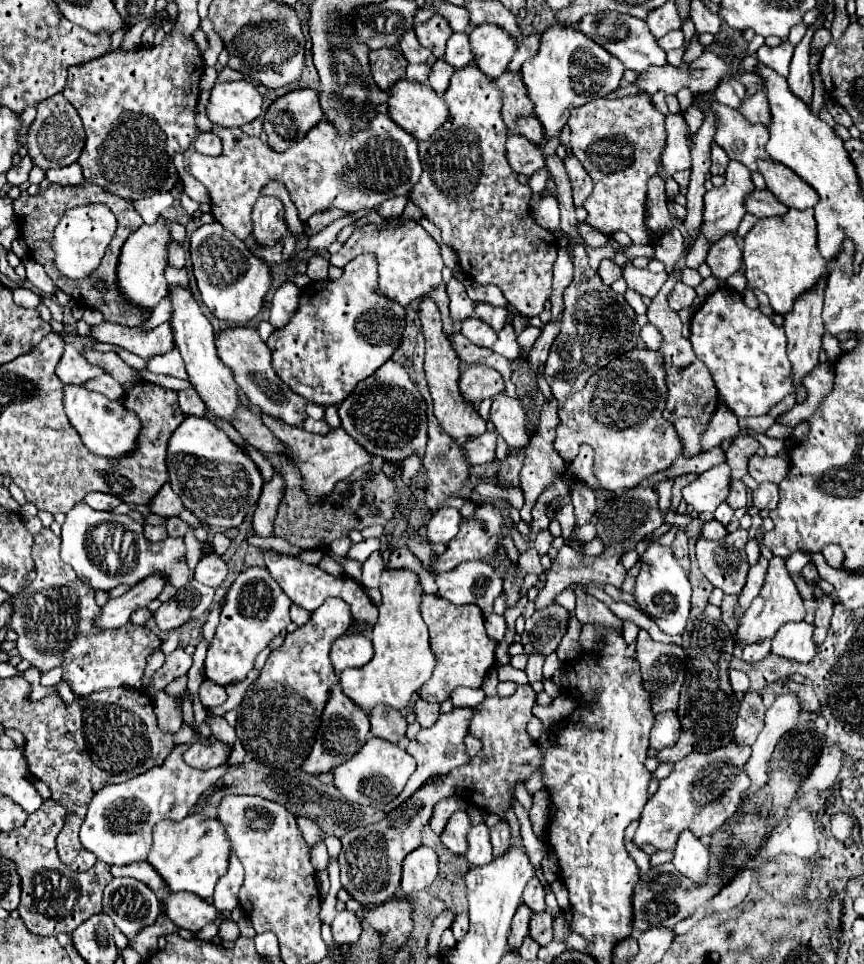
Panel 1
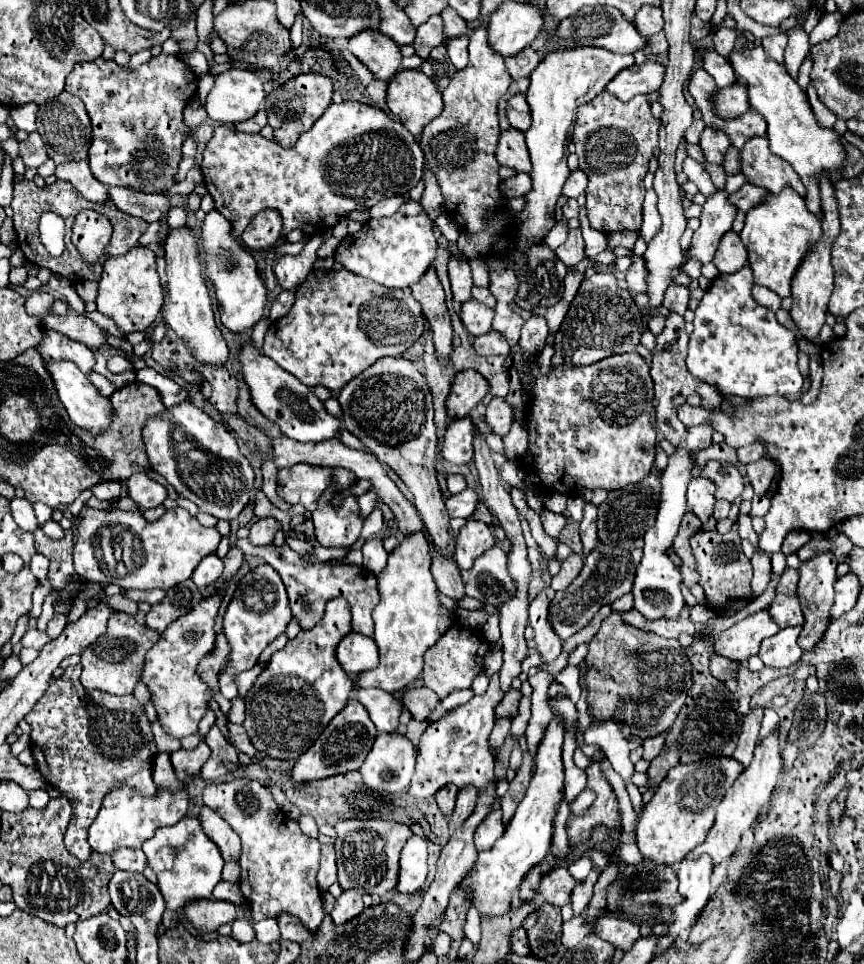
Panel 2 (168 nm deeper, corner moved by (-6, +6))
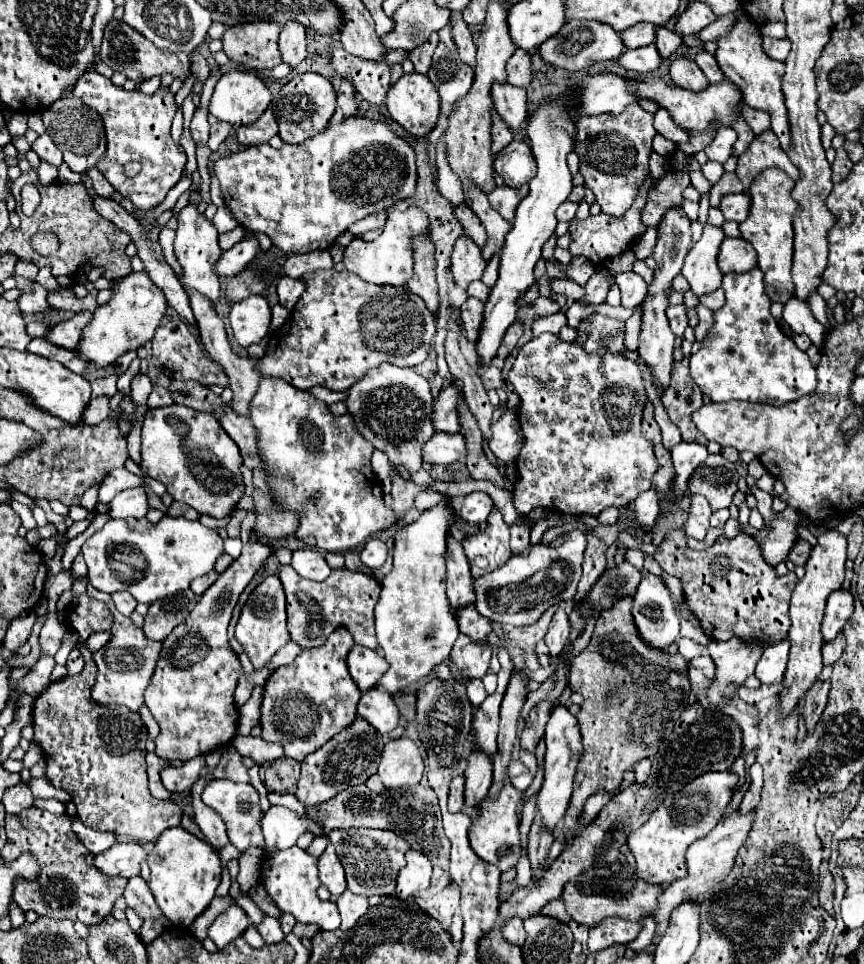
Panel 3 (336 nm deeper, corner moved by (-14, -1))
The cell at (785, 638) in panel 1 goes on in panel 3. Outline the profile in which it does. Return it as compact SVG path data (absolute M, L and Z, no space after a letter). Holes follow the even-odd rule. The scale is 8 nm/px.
M783 639L763 651L763 657L759 659L755 669L755 675L759 677L761 683L783 681L787 671L787 661L789 661L789 649L791 649L791 641Z

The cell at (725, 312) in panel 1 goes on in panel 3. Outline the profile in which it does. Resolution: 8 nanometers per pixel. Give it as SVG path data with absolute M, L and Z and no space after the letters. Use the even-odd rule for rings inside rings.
M751 269L747 273L727 273L723 275L721 287L725 291L725 305L713 311L715 323L709 327L701 349L691 355L691 377L699 385L703 395L715 403L737 399L737 401L753 401L753 403L769 403L769 405L785 405L805 395L811 395L817 387L815 367L811 365L807 353L799 351L793 339L787 337L781 331L779 323L771 317L769 313L771 299L765 293L761 269Z

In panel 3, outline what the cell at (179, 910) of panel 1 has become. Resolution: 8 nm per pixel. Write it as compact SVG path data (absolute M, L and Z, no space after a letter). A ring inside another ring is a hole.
M231 905L225 913L221 913L215 923L209 927L209 939L217 947L229 945L233 939L237 939L249 925L247 913L239 905Z

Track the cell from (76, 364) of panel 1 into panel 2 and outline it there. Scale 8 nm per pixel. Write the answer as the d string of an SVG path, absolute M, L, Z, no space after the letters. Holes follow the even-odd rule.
M43 328L43 338L37 344L39 354L43 354L43 358L47 358L47 362L51 360L71 360L79 366L79 370L83 374L89 374L93 370L95 364L95 354L91 348L55 332L55 330L47 330Z

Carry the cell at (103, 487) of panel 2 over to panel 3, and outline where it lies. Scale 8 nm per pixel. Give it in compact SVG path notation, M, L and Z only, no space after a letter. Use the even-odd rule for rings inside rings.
M115 469L103 479L103 485L99 487L99 501L109 505L115 495L119 495L129 487L139 487L139 485L143 485L143 481L137 475L129 473L127 469Z

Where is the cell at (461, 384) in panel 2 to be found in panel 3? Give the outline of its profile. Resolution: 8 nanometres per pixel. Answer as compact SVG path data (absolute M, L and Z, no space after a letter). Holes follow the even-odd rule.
M449 385L447 389L441 391L441 395L435 399L435 429L445 431L445 433L457 433L461 423L459 423L459 413L457 413L457 403L461 399L461 387Z

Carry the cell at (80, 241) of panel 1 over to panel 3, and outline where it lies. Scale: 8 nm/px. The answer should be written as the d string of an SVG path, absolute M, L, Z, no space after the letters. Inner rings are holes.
M133 271L127 277L113 279L111 291L113 295L109 303L95 309L93 321L83 331L79 343L79 353L83 353L83 357L87 357L91 363L97 363L99 367L115 363L115 359L125 351L135 351L137 347L151 341L155 329L161 325L161 319L169 309L165 293L149 279L145 271Z

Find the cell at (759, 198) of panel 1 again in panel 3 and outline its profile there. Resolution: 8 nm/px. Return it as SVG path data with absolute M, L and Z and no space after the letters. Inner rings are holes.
M735 193L735 195L725 195L721 199L721 211L727 221L745 221L749 217L751 209L751 197L747 193Z

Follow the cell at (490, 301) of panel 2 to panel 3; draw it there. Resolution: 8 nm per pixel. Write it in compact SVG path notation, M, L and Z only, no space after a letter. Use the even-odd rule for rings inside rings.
M473 281L471 285L469 285L469 289L467 289L467 293L471 295L471 297L477 297L479 301L487 301L489 299L489 293L491 293L491 289L483 283L483 281Z

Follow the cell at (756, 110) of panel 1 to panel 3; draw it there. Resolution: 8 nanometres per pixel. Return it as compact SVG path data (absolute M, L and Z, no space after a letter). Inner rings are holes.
M647 77L643 81L635 81L631 91L635 91L639 97L655 99L663 109L671 113L675 123L679 123L685 129L697 129L697 131L707 131L713 121L717 121L719 127L731 127L739 119L741 105L743 105L743 93L737 89L737 85L731 85L731 81L721 81L695 93L683 87L667 85L659 77Z

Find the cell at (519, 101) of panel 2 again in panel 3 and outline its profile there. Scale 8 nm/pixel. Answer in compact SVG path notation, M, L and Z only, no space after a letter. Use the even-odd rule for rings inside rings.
M495 83L491 87L491 95L495 99L495 111L503 117L503 121L519 131L527 119L527 95L523 89L513 87L509 83Z

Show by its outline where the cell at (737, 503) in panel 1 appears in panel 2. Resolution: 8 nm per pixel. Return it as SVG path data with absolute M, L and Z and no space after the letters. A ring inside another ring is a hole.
M709 460L709 462L701 468L699 476L715 482L715 486L717 486L715 498L717 498L717 500L733 502L733 500L743 492L743 486L745 486L745 484L743 484L743 476L739 474L739 470L737 470L733 464L727 464L727 462Z

